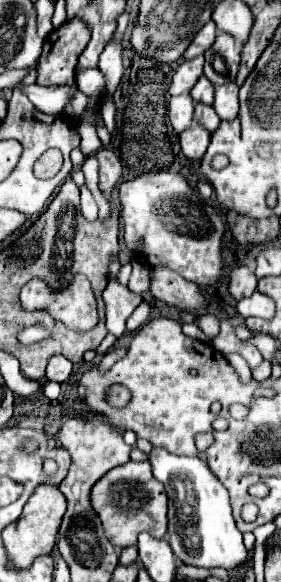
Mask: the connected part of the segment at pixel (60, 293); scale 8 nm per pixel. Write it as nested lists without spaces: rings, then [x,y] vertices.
[[[75,274],[75,278],[70,283],[58,290],[52,290],[44,280],[34,278],[23,286],[23,290],[19,294],[19,302],[21,302],[23,310],[44,310],[51,314],[55,320],[63,322],[71,330],[75,328],[75,330],[85,332],[85,330],[95,328],[97,322],[99,322],[99,318],[97,318],[97,302],[95,302],[91,284],[83,274]]]

